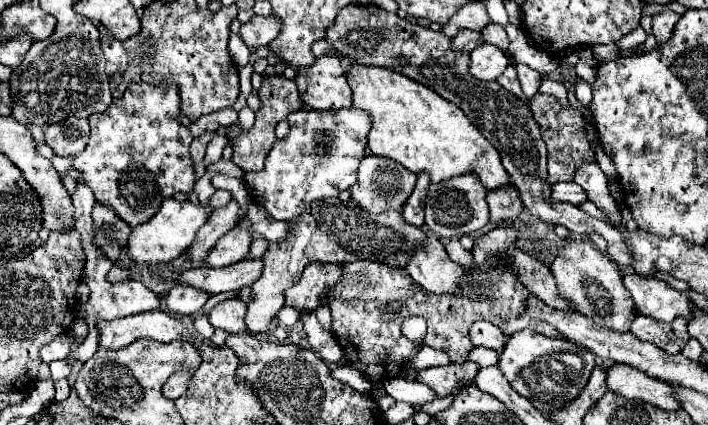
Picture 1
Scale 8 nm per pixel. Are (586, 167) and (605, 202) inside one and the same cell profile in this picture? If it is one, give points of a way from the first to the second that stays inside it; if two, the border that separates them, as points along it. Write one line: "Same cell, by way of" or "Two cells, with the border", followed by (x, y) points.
Same cell, by way of (596, 174)

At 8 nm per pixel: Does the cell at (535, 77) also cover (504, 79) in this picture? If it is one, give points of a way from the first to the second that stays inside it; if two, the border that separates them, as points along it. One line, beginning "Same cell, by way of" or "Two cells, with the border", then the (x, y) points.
Two cells, with the border (515, 65), (515, 70), (517, 71), (522, 91), (525, 93), (525, 96), (530, 99)

